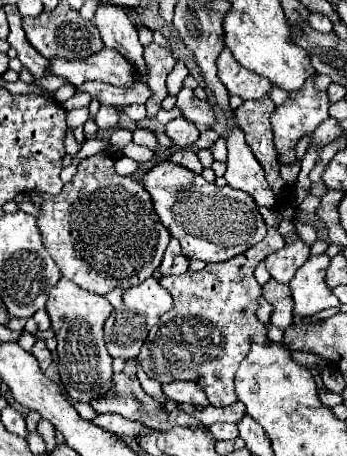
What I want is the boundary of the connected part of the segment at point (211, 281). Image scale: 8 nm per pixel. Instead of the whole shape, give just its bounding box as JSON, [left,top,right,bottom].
[139,227,285,407]

